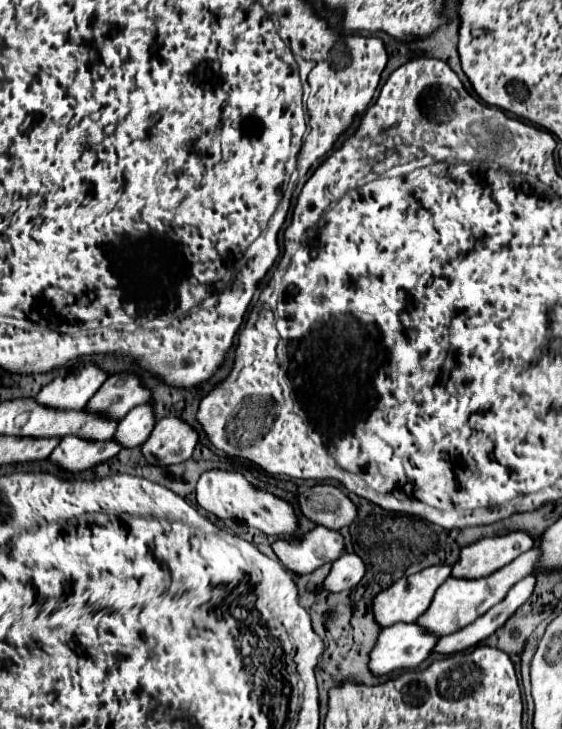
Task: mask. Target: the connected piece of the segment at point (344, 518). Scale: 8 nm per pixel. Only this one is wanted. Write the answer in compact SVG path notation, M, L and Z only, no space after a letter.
M315 484L301 492L299 506L305 518L329 530L349 526L357 516L357 506L345 496L345 492L329 484Z

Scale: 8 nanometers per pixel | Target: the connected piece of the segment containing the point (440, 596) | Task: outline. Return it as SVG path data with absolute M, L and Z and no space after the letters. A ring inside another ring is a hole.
M535 540L535 546L525 552L523 556L519 556L517 560L513 560L511 564L503 566L499 572L493 572L491 576L485 576L485 578L479 578L479 580L457 580L457 578L447 578L447 582L435 592L435 598L431 602L431 606L415 620L417 626L421 626L427 634L433 634L433 636L447 636L447 634L453 634L457 630L461 630L463 626L475 622L479 616L483 616L489 608L493 608L495 604L499 604L509 588L523 580L525 576L529 576L535 568L535 562L539 558L539 548L537 548L537 540Z

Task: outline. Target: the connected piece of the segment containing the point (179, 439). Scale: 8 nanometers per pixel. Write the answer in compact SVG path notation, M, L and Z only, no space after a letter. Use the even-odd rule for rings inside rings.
M161 418L155 422L153 432L147 438L147 442L141 446L141 454L145 456L145 460L149 460L149 456L153 456L155 464L159 464L159 466L173 466L173 464L181 464L181 462L189 460L195 446L197 446L197 432L189 424L185 424L179 418Z

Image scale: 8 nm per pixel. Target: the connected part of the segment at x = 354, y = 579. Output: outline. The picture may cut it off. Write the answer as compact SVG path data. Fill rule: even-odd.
M341 554L333 566L327 578L323 580L323 588L327 592L343 592L349 588L355 588L365 574L365 564L357 554Z

